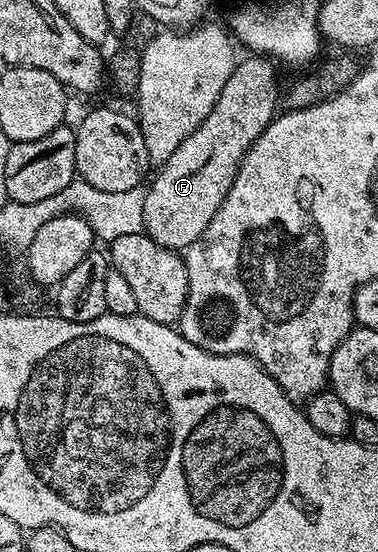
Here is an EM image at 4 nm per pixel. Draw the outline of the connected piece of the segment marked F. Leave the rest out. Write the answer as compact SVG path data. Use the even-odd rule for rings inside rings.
M265 55L247 57L248 60L240 59L236 63L229 82L221 90L221 98L217 98L205 122L173 150L171 157L156 171L159 173L155 181L154 176L150 181L143 231L150 240L165 248L186 250L205 234L205 226L213 222L213 214L217 214L221 202L225 202L225 194L229 194L229 186L233 186L233 178L237 178L239 163L277 115L275 103L281 100L281 90L279 94L276 65Z

